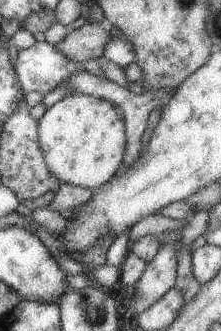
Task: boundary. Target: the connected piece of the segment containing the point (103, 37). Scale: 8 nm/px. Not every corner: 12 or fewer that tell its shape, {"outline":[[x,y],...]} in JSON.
{"outline":[[84,22],[55,46],[75,62],[101,59],[109,32]]}

